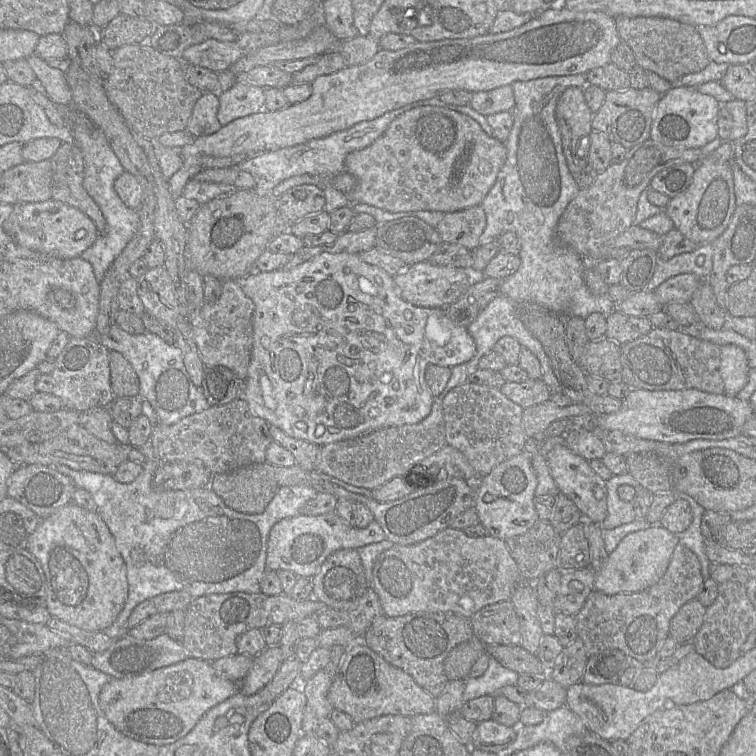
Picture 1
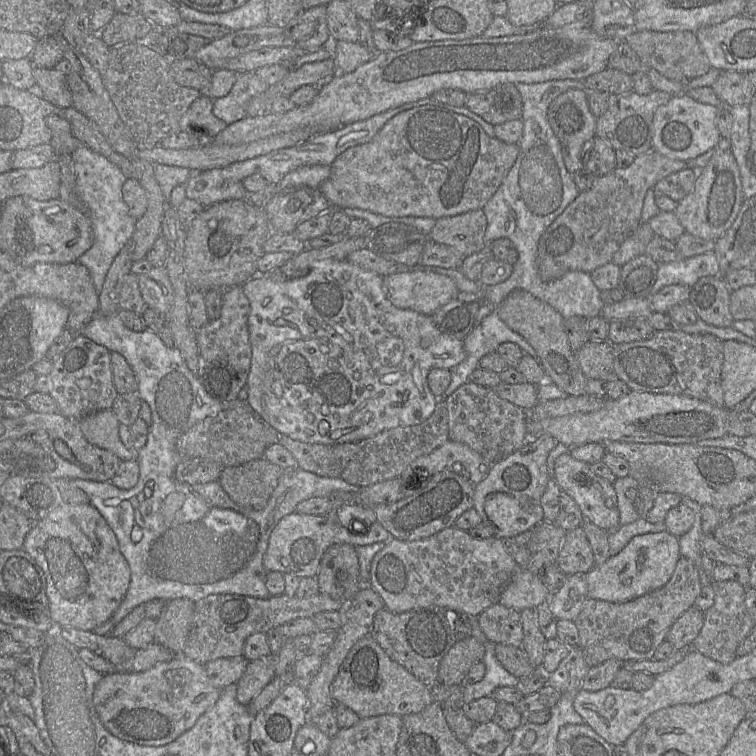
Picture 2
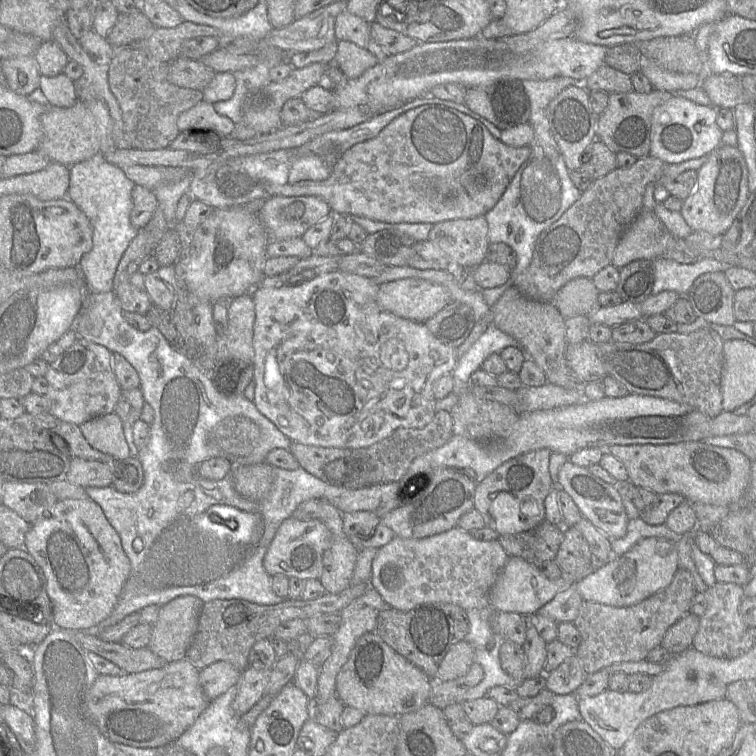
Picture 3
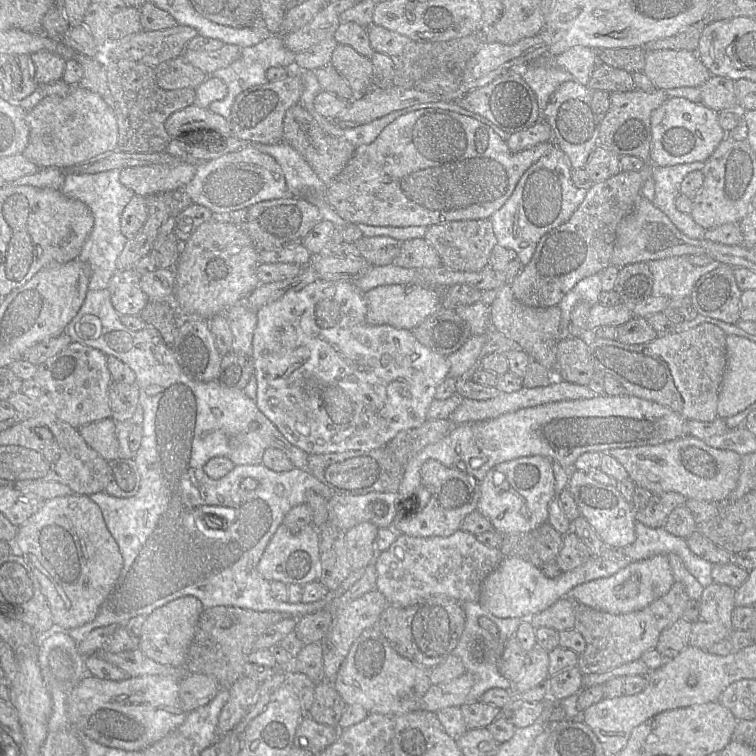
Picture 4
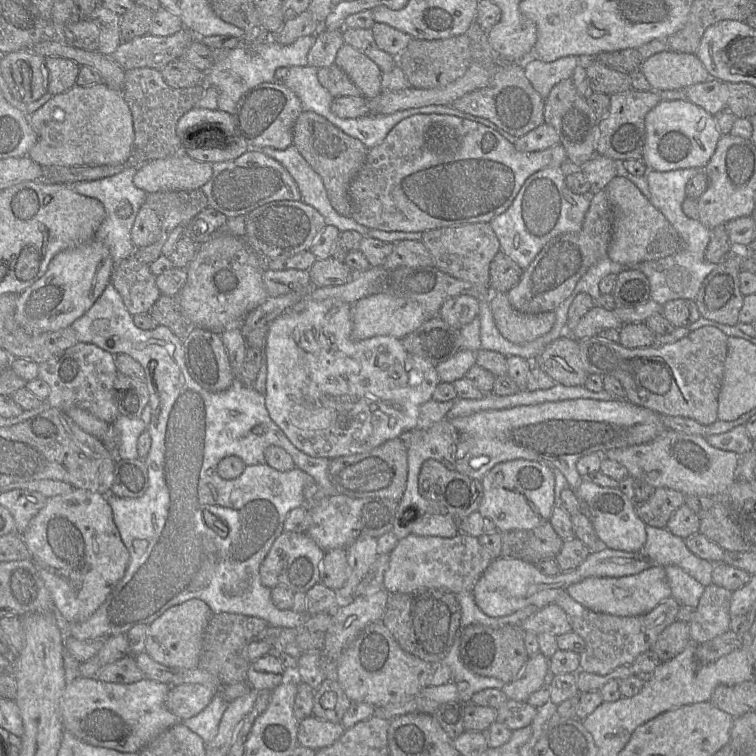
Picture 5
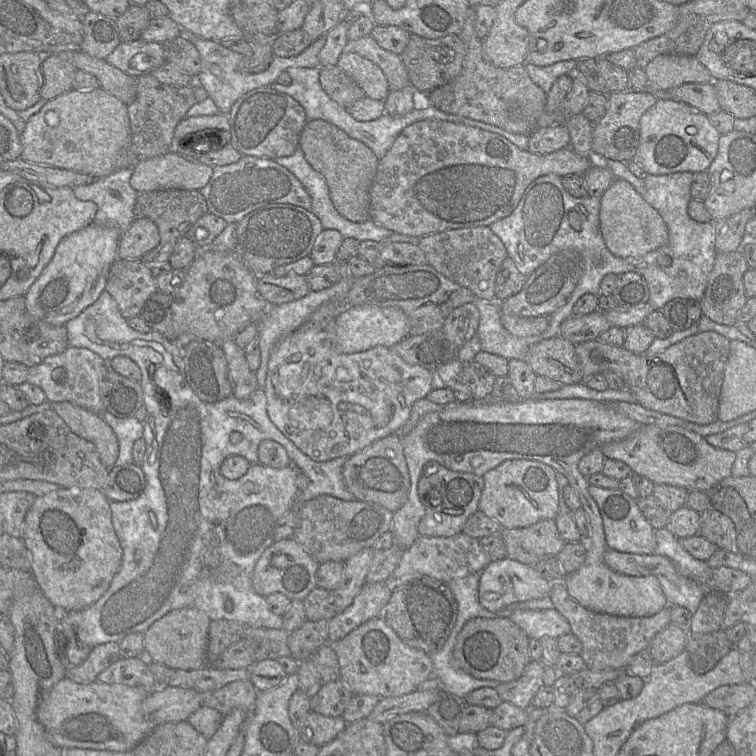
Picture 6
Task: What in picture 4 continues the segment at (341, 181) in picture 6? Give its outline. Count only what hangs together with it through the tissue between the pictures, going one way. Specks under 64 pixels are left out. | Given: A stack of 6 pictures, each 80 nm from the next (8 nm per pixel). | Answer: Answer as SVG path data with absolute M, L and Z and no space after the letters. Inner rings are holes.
M301 103L290 107L285 113L282 142L298 151L327 186L341 173L356 149L348 140L325 132Z

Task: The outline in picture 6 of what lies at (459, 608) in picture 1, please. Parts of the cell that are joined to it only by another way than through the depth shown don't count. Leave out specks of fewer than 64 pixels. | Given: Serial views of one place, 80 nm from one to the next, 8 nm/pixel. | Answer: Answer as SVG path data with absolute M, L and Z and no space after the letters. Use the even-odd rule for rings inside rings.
M460 533L452 537L419 536L411 547L404 550L401 560L387 582L392 586L402 585L416 577L429 576L448 583L452 579L463 578L481 572L489 563L488 555L479 540Z

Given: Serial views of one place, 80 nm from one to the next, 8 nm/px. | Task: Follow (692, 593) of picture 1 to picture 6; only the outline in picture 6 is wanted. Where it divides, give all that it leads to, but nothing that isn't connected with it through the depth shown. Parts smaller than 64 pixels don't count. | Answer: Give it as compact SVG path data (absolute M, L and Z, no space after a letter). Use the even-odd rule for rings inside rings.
M564 581L554 582L550 598L554 608L568 621L571 633L582 643L580 656L590 670L625 669L629 660L648 649L653 637L671 623L670 606L648 617L622 617L592 611L568 594Z

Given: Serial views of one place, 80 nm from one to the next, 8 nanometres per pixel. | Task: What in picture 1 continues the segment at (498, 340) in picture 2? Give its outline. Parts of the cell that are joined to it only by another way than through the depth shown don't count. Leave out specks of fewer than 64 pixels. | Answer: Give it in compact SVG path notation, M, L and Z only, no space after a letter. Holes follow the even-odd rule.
M496 294L488 304L478 313L475 320L467 327L469 335L475 343L475 353L467 362L451 367L450 378L441 394L445 395L454 387L468 382L468 376L478 369L478 362L482 356L492 352L496 342L509 336L518 341L522 348L530 350L538 359L541 366L541 380L547 385L552 393L561 393L559 383L551 368L550 360L538 339L536 339L525 327L520 317L520 304L501 294Z

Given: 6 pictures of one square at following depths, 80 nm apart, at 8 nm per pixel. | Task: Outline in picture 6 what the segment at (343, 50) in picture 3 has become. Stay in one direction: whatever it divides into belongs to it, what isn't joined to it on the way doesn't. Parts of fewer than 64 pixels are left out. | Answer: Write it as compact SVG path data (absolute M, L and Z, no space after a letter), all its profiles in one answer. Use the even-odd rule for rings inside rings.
M344 51L337 62L340 68L365 93L374 100L384 101L389 94L389 86L383 71L372 61L355 53Z

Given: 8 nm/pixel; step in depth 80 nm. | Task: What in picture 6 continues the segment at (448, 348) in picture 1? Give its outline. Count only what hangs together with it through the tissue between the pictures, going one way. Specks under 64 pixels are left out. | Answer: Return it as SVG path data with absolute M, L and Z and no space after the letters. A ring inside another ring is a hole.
M305 321L298 329L282 338L273 348L267 369L264 391L267 399L267 413L275 426L304 454L318 462L325 462L342 456L352 456L375 441L399 431L409 420L413 404L424 399L433 390L435 383L434 373L418 365L406 363L393 349L385 346L376 346L369 350L343 354L336 349L335 321L325 328L317 328L311 322Z

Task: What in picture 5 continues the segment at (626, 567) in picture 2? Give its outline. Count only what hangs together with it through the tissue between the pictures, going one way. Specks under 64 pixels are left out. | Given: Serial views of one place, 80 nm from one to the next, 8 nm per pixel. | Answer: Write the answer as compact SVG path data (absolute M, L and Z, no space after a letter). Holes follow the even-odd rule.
M652 565L634 575L623 577L589 577L570 585L566 592L584 607L616 616L637 616L653 610L659 603L671 596L665 567Z

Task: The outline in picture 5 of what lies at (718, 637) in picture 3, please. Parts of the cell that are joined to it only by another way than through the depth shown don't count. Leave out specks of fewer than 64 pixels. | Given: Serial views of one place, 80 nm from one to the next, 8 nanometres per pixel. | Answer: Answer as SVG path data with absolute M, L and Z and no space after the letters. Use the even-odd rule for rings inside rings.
M710 584L705 587L689 622L691 642L700 644L730 630L732 592Z

